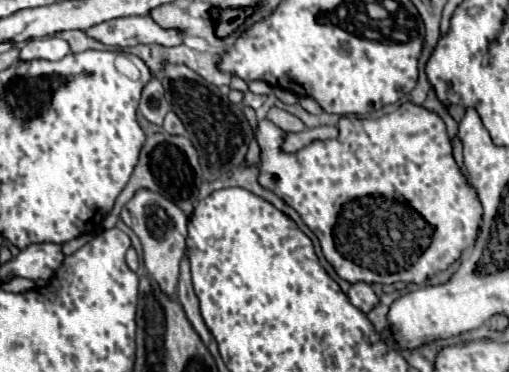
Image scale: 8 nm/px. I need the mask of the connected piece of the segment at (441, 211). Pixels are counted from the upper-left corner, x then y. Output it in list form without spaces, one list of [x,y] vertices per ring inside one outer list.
[[[403,102],[395,112],[385,114],[381,118],[355,118],[355,116],[341,116],[339,120],[339,136],[335,140],[315,140],[309,146],[301,148],[299,152],[293,154],[285,154],[281,150],[281,142],[283,142],[283,130],[277,128],[271,120],[261,120],[257,126],[257,142],[261,146],[261,164],[259,164],[259,184],[263,188],[269,188],[271,192],[275,192],[281,200],[285,200],[291,208],[295,208],[303,222],[313,230],[313,234],[319,238],[321,248],[325,258],[329,260],[329,264],[335,268],[335,272],[355,284],[355,282],[367,282],[367,284],[393,284],[393,282],[415,282],[421,284],[423,280],[427,280],[429,276],[433,276],[435,272],[445,270],[447,266],[451,266],[455,260],[459,260],[461,252],[465,248],[471,246],[471,242],[475,242],[477,232],[479,232],[479,222],[481,222],[481,204],[477,198],[475,188],[469,184],[469,180],[463,176],[463,172],[459,170],[459,166],[453,160],[451,154],[451,140],[447,136],[447,128],[445,122],[431,110],[427,110],[425,106],[417,106],[413,102]]]

